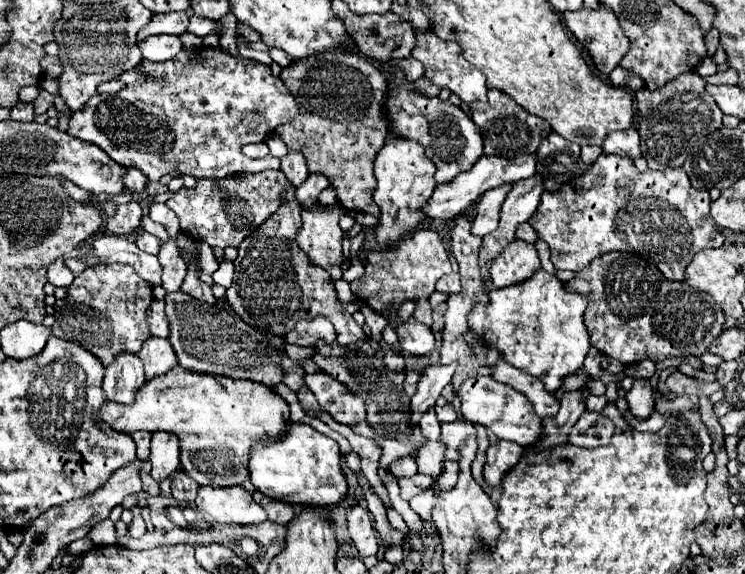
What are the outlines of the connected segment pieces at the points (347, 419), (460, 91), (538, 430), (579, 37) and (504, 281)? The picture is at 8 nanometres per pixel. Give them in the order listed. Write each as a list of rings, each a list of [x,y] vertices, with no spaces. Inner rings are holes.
[[[306,373],[302,379],[316,395],[322,409],[330,413],[334,421],[354,427],[356,423],[366,419],[364,401],[360,401],[360,397],[352,397],[352,393],[348,393],[348,389],[340,385],[340,381],[326,377],[324,373]]]
[[[416,31],[416,49],[412,51],[412,57],[424,65],[424,69],[426,69],[424,75],[430,81],[434,81],[434,85],[438,85],[442,89],[450,89],[464,103],[484,101],[486,91],[488,91],[486,81],[484,81],[484,73],[480,73],[480,69],[476,69],[474,65],[468,65],[468,61],[464,61],[460,47],[456,47],[456,43],[440,41],[436,35],[432,35],[432,31],[426,31],[426,33]]]
[[[470,377],[468,381],[464,381],[464,385],[460,387],[460,401],[462,417],[476,425],[490,427],[490,431],[500,439],[510,439],[522,447],[534,447],[544,437],[542,419],[534,413],[532,403],[516,389],[498,383],[492,377]]]
[[[600,5],[600,9],[596,11],[588,11],[588,9],[580,9],[580,11],[568,11],[562,15],[568,31],[576,37],[576,41],[590,53],[596,69],[602,75],[610,75],[610,71],[620,63],[620,59],[628,53],[628,37],[624,35],[624,31],[620,29],[616,15],[610,9],[604,9]]]
[[[516,239],[492,263],[492,269],[490,269],[492,287],[502,289],[502,287],[524,283],[538,269],[540,269],[540,259],[538,259],[536,247],[532,243]]]

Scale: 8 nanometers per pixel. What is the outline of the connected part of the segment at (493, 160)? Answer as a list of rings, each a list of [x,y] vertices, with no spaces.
[[[522,153],[512,159],[484,155],[474,163],[472,169],[468,169],[466,173],[460,173],[452,183],[438,185],[434,195],[428,201],[428,207],[424,207],[424,213],[426,213],[426,217],[432,217],[432,219],[454,219],[462,211],[466,211],[476,199],[480,199],[488,189],[500,187],[504,183],[516,183],[522,179],[528,179],[534,175],[534,171],[536,171],[536,155],[534,153],[530,153],[530,155]]]

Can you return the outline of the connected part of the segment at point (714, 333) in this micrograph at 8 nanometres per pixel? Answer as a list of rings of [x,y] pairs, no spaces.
[[[612,251],[604,257],[598,257],[588,269],[576,273],[574,279],[566,283],[566,289],[586,295],[590,301],[584,313],[584,325],[590,333],[590,345],[596,347],[600,353],[618,359],[622,365],[632,365],[644,359],[658,363],[668,357],[700,357],[708,353],[710,343],[724,331],[724,311],[716,305],[716,301],[712,301],[708,293],[692,289],[686,281],[670,283],[660,273],[660,269],[656,269],[656,265],[644,261],[642,257],[636,257],[634,253]]]

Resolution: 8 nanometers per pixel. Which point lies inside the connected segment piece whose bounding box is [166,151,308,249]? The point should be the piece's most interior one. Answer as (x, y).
(221, 215)

